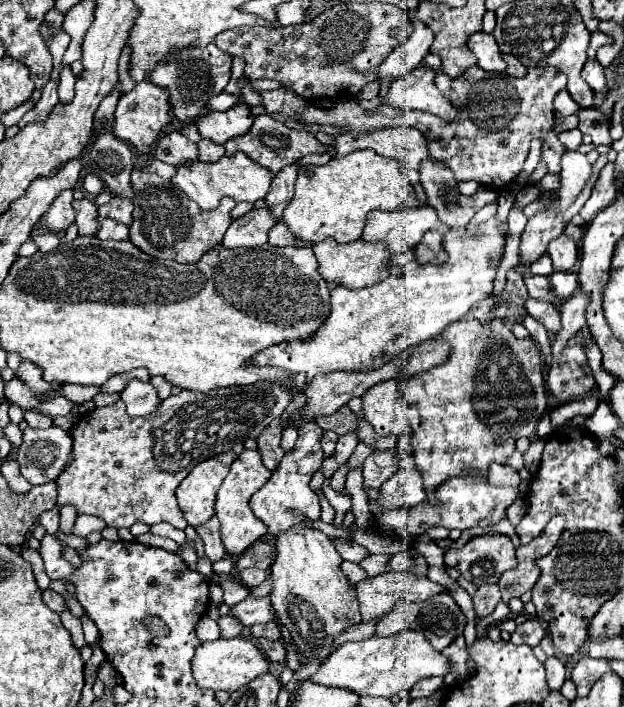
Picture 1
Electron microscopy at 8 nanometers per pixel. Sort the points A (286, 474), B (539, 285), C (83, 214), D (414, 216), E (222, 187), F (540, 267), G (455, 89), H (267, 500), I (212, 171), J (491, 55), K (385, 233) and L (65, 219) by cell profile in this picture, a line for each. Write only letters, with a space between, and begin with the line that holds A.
A H
B
C
D K
E I
F
G
J
L

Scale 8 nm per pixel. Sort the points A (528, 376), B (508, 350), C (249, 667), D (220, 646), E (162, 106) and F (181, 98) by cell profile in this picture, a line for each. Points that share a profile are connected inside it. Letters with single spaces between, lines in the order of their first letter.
A B
C D
E
F

